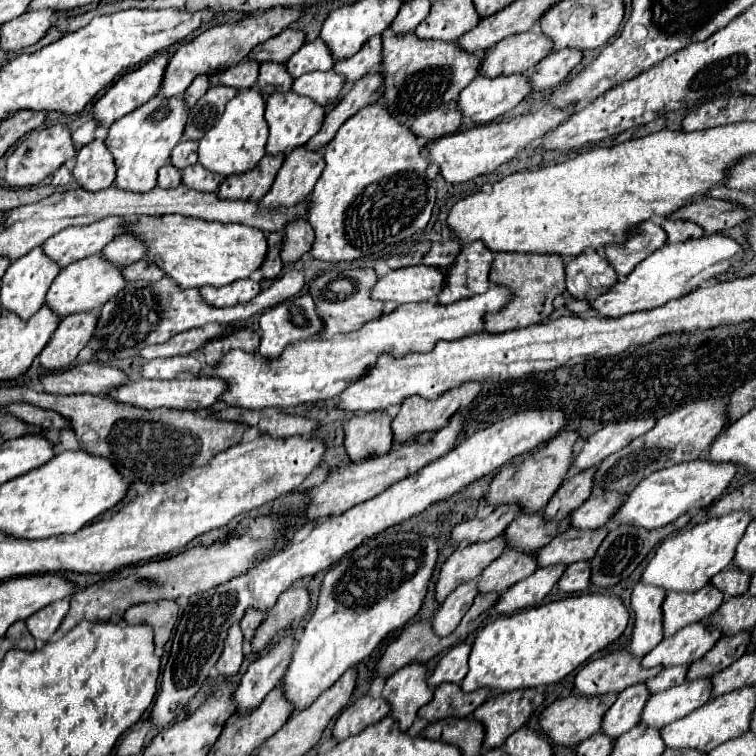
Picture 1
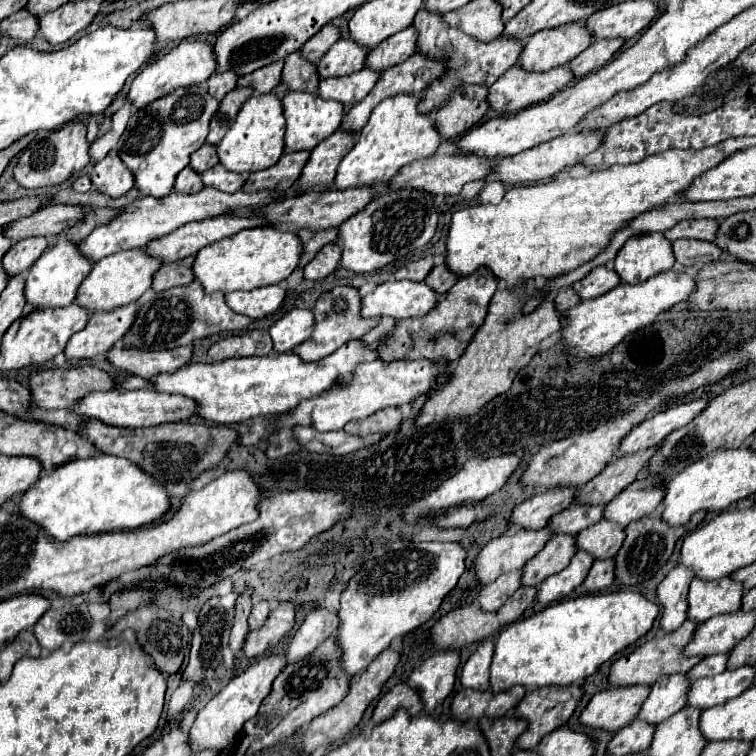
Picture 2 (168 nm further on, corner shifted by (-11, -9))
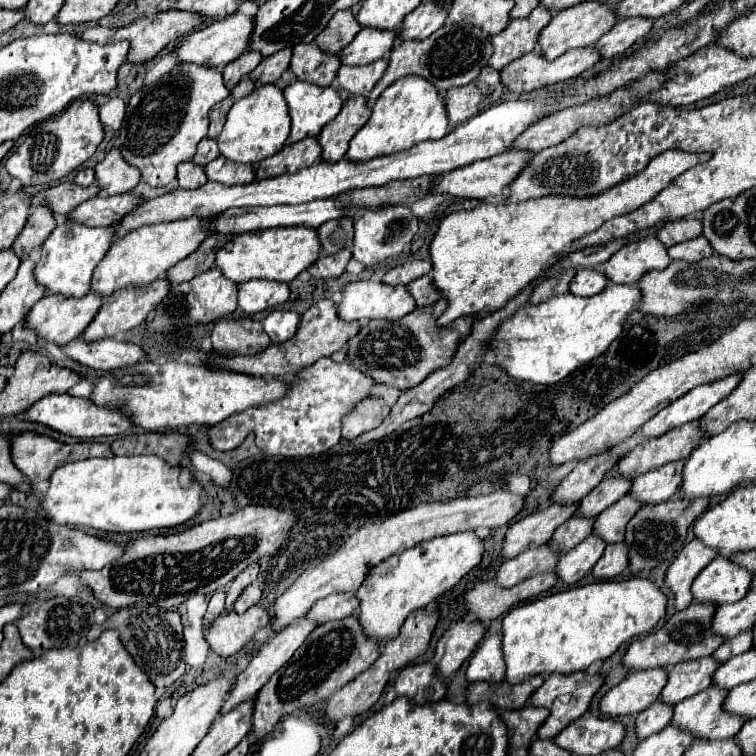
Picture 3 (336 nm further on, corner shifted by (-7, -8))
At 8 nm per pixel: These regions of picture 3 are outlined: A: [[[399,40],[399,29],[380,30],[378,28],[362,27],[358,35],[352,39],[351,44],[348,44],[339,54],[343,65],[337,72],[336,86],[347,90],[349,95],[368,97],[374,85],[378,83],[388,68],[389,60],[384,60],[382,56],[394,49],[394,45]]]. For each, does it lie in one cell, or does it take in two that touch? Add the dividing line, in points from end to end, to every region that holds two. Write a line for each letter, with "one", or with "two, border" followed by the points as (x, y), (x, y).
A: two, border (381, 58), (365, 64), (343, 65)

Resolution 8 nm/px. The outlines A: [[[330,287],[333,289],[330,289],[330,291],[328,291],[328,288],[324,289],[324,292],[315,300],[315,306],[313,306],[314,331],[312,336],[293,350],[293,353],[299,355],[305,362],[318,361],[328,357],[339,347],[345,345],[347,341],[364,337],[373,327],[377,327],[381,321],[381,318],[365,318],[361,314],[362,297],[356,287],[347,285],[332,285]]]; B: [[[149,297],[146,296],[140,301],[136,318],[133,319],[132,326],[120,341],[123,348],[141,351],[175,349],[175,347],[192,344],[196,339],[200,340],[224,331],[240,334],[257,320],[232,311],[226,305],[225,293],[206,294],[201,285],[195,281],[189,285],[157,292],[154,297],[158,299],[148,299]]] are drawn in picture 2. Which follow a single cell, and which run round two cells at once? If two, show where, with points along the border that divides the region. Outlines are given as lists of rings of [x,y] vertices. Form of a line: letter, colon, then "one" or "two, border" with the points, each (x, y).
A: one
B: one

